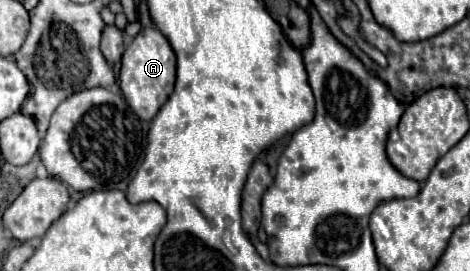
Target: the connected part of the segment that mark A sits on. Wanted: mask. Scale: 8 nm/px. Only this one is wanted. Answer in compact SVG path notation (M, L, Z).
M156 27L142 29L122 55L120 89L128 105L140 119L150 121L174 91L174 81L176 81L176 55L168 39Z

